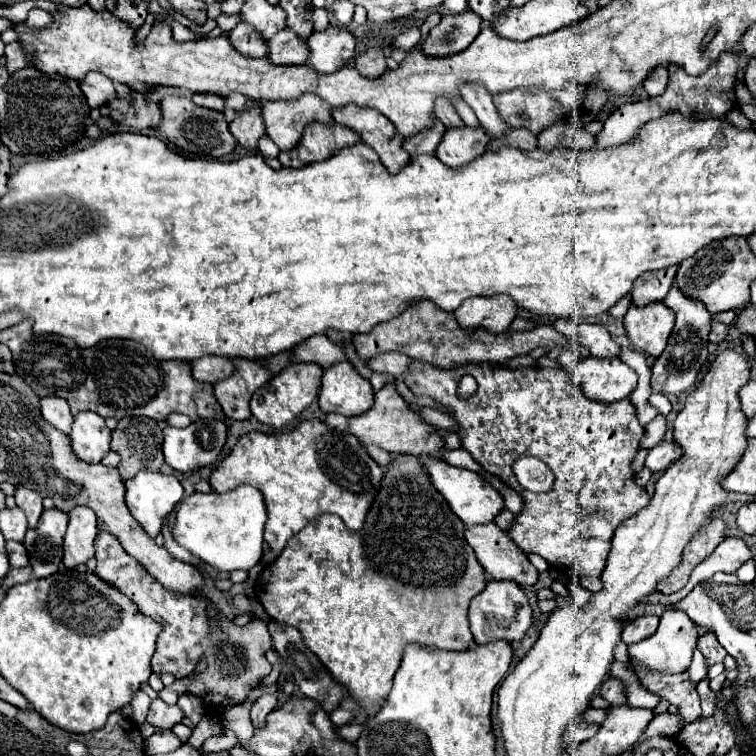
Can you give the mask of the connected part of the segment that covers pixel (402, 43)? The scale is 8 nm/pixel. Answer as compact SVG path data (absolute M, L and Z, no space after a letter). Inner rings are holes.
M410 26L410 28L402 30L402 32L392 40L392 48L412 50L418 40L420 40L420 30L418 30L418 26Z

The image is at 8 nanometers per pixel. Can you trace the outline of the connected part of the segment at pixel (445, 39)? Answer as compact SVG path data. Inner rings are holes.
M464 10L460 14L442 14L438 26L434 26L428 34L428 40L422 44L422 52L428 56L450 56L466 50L474 38L480 34L482 18Z

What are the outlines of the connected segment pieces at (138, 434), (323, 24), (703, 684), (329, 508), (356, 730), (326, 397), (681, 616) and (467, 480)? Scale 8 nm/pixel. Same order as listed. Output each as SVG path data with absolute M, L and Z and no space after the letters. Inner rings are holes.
M126 416L112 430L110 448L120 454L120 472L124 480L140 470L162 470L162 430L152 418Z
M316 8L313 10L312 21L314 30L324 30L330 26L328 12L323 8Z
M702 678L698 682L698 694L702 700L702 716L700 718L710 718L716 708L716 694L708 688L708 678Z
M302 420L296 428L288 432L278 434L264 434L264 432L250 432L244 434L232 452L216 466L216 470L210 474L210 486L214 492L230 492L238 484L250 484L258 488L266 502L266 526L264 526L264 540L274 550L274 554L280 554L286 542L298 534L308 520L320 516L320 514L338 514L350 530L360 530L368 512L368 506L372 504L372 498L376 490L380 488L380 478L384 470L368 456L366 448L358 442L352 434L340 434L336 430L330 430L322 420Z
M348 724L348 726L338 728L340 738L344 738L348 742L356 742L356 738L360 736L360 732L362 732L362 724Z
M348 362L332 364L324 370L320 408L322 412L336 412L342 416L364 414L374 404L374 392L366 378Z
M666 610L660 616L660 626L656 630L654 636L628 646L630 652L630 660L636 662L644 662L650 670L660 672L660 674L678 674L688 670L690 660L692 660L692 652L696 648L696 640L698 640L698 630L696 624L688 618L686 612L674 612L674 610Z
M422 456L420 462L424 462L424 470L428 470L432 484L436 486L436 490L440 490L440 494L444 494L446 502L452 506L454 514L460 516L460 520L466 526L478 526L478 524L488 524L494 522L494 518L504 510L504 498L500 496L500 492L486 482L480 474L464 470L464 468L456 468L446 464L440 458L430 458L430 456Z

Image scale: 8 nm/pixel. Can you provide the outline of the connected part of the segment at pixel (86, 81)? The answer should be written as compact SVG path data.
M88 72L80 80L80 90L84 92L90 108L102 108L108 102L108 98L116 94L112 80L104 78L104 74L96 74L96 72Z

